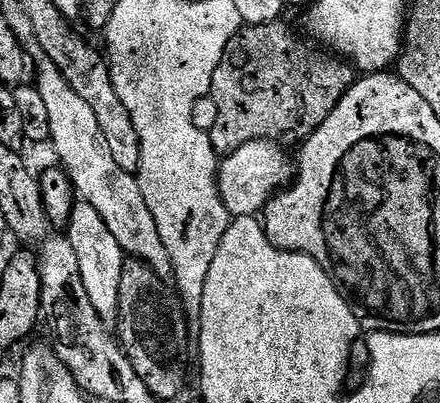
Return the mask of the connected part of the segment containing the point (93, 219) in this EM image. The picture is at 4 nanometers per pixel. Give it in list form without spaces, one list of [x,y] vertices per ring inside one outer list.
[[[82,201],[76,202],[71,212],[71,222],[65,227],[66,238],[71,240],[73,253],[77,253],[77,265],[81,265],[81,281],[85,281],[85,293],[89,293],[89,301],[93,301],[93,309],[109,325],[119,322],[119,298],[121,297],[121,273],[125,256],[121,245],[117,245],[117,237],[109,233],[109,225],[101,221],[101,213],[93,209],[93,205]]]

